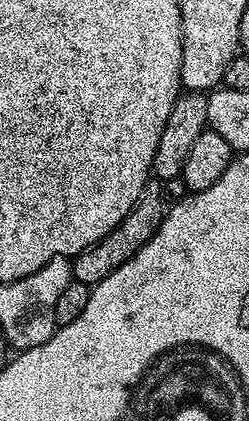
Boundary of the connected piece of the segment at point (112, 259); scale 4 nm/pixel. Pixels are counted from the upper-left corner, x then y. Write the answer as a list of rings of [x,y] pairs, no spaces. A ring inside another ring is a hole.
[[[157,179],[147,181],[146,186],[142,188],[141,195],[138,196],[138,202],[132,207],[132,211],[128,211],[128,215],[124,215],[124,219],[120,219],[120,223],[116,223],[116,227],[112,227],[112,231],[108,231],[108,235],[104,235],[104,239],[92,243],[92,247],[88,247],[74,256],[72,259],[73,280],[93,287],[104,279],[108,279],[108,275],[112,275],[112,271],[116,271],[116,267],[128,263],[128,259],[132,259],[136,255],[136,251],[140,251],[140,247],[144,247],[144,243],[148,243],[148,239],[152,239],[152,235],[156,235],[160,223],[166,217],[167,208],[168,202],[164,196],[163,182]]]

